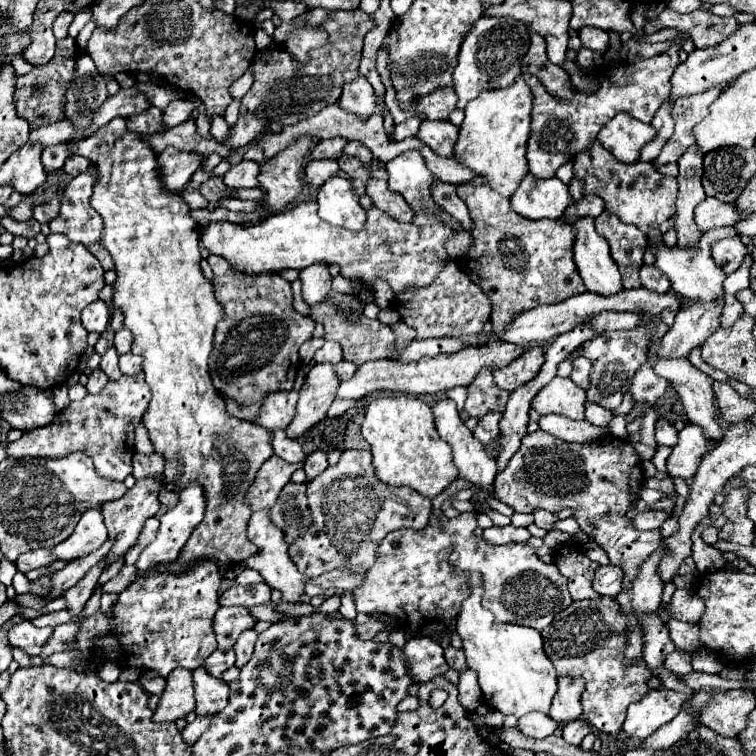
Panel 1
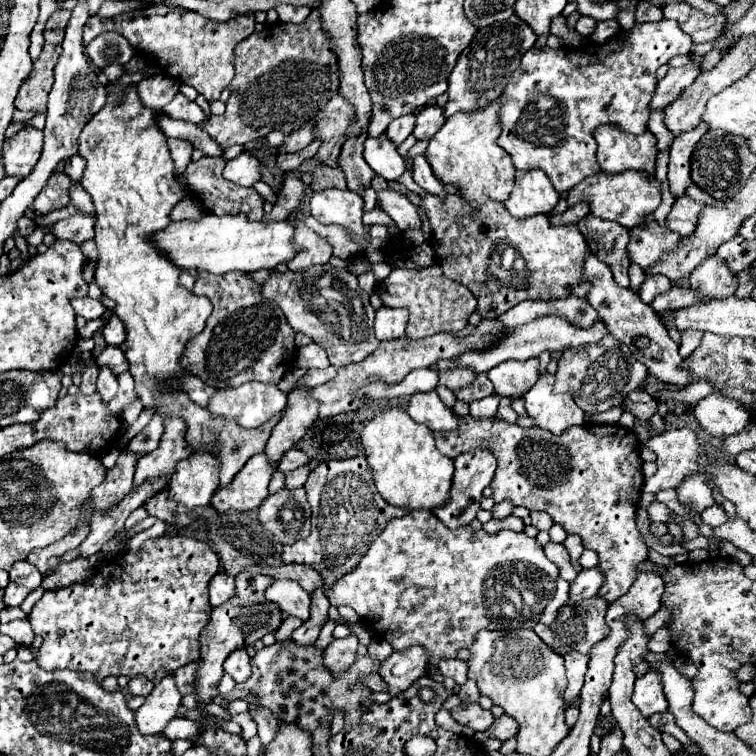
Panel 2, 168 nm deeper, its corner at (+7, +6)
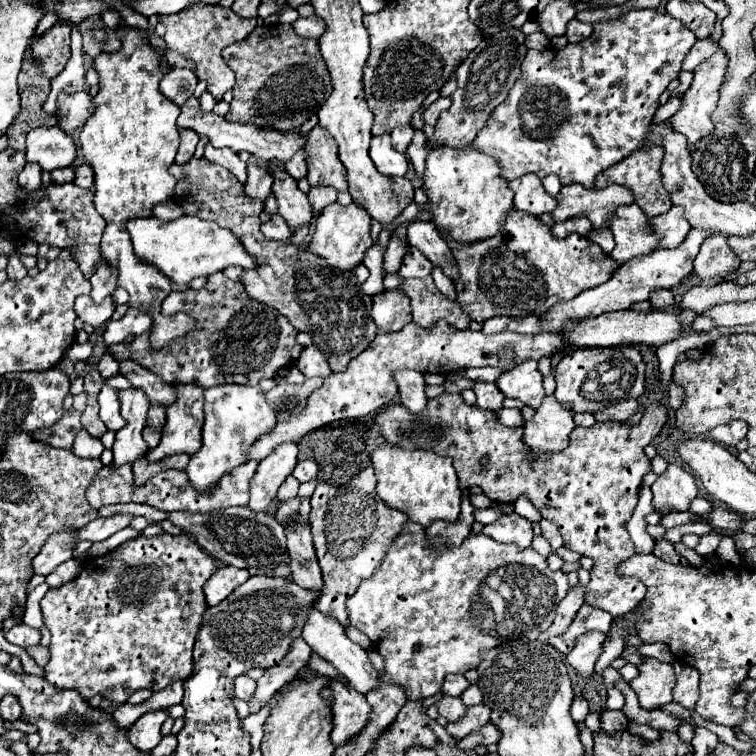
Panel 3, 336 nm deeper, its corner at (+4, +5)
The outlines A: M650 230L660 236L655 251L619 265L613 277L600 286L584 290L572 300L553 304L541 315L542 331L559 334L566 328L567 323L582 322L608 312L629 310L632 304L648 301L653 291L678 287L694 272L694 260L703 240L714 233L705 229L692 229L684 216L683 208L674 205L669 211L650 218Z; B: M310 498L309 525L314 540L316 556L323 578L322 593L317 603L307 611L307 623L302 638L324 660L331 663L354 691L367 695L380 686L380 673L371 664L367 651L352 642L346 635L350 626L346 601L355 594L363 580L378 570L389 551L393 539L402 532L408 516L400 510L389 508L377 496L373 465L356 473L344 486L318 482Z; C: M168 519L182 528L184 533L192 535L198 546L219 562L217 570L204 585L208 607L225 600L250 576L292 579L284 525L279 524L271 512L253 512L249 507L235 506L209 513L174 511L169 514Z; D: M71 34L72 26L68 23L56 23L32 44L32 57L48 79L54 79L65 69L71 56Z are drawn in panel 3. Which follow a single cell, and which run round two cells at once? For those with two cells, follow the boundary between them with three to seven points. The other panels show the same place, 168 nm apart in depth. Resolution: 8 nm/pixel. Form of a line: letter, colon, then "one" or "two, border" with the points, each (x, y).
A: two, border (692, 229), (683, 241), (675, 247), (657, 248)
B: two, border (314, 607), (329, 616), (333, 616), (345, 629)
C: two, border (219, 564), (231, 564), (234, 567), (243, 568), (250, 575)
D: one

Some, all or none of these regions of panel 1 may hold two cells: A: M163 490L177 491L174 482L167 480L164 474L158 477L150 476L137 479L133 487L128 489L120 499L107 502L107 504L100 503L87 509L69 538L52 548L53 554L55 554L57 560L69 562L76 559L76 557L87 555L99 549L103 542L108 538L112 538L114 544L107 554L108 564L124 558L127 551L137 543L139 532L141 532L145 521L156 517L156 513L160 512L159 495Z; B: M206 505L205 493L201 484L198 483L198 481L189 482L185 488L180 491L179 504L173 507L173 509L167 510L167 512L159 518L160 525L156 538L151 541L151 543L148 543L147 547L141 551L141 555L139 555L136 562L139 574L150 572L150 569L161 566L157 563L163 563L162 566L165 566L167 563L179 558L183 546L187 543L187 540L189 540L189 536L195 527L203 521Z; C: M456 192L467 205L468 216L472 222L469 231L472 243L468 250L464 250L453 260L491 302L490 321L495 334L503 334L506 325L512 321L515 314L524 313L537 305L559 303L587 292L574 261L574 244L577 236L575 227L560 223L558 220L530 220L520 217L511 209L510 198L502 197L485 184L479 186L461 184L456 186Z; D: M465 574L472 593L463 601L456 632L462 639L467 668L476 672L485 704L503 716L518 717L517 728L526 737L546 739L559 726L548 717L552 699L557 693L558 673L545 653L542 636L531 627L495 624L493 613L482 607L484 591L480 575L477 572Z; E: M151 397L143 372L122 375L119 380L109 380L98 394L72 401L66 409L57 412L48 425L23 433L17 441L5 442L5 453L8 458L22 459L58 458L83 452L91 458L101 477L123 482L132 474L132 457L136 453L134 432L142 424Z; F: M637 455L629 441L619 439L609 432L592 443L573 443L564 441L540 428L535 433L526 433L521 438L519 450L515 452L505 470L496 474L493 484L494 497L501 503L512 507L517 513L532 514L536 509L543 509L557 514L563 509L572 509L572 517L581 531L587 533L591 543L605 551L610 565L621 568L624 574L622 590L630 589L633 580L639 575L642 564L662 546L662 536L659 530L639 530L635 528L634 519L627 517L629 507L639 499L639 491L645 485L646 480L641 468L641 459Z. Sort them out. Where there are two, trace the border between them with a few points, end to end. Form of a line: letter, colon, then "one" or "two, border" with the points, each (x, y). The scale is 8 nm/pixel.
A: two, border (104, 504), (101, 507), (101, 514), (108, 537)
B: one
C: one
D: two, border (547, 714), (540, 711), (532, 711), (518, 717)
E: one
F: one

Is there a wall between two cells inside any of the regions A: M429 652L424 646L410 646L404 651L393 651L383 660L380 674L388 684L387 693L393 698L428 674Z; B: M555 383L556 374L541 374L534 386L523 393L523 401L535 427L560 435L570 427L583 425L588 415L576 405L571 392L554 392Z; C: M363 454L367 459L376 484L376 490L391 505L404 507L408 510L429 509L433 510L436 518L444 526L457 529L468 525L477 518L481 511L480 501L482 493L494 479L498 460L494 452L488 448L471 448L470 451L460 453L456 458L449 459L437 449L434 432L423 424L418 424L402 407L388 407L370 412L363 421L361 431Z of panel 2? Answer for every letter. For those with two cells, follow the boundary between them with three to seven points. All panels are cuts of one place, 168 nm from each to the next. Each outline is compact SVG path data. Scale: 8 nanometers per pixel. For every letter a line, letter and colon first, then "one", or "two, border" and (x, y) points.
A: one
B: one
C: two, border (453, 460), (454, 470), (448, 497), (432, 509)

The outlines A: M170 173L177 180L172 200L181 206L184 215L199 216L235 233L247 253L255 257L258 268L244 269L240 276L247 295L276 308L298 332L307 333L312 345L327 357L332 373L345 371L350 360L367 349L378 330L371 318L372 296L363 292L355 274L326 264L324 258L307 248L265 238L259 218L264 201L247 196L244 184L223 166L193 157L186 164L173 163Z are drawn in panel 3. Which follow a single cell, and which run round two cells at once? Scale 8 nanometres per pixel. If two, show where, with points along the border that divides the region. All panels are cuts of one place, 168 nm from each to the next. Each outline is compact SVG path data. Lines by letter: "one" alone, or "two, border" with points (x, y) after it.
A: one

